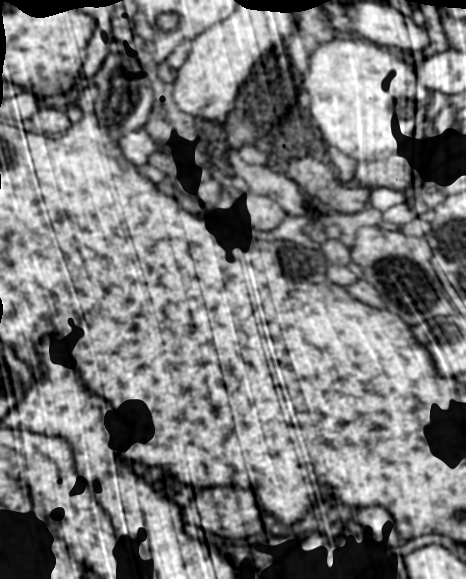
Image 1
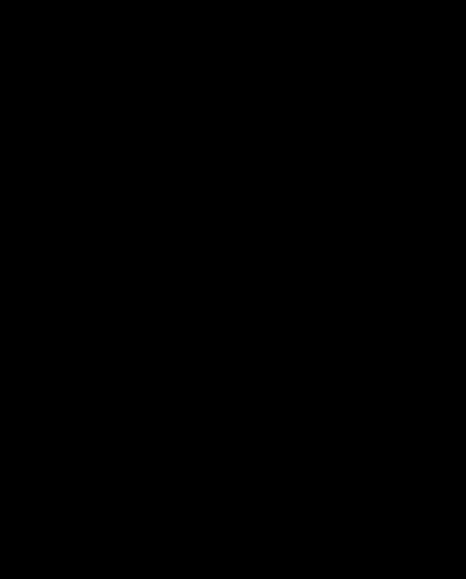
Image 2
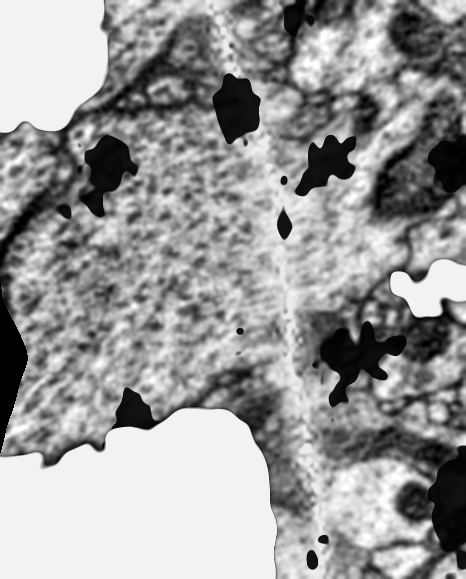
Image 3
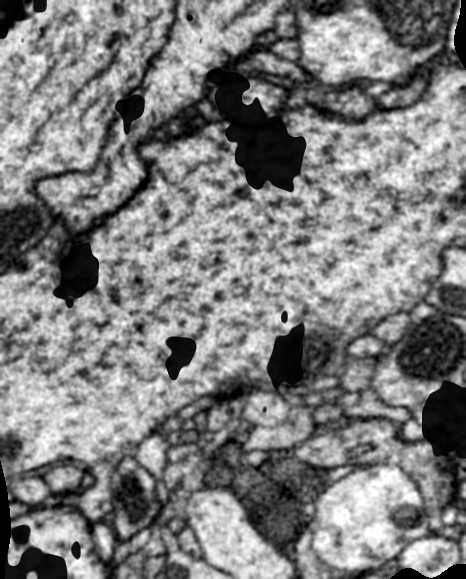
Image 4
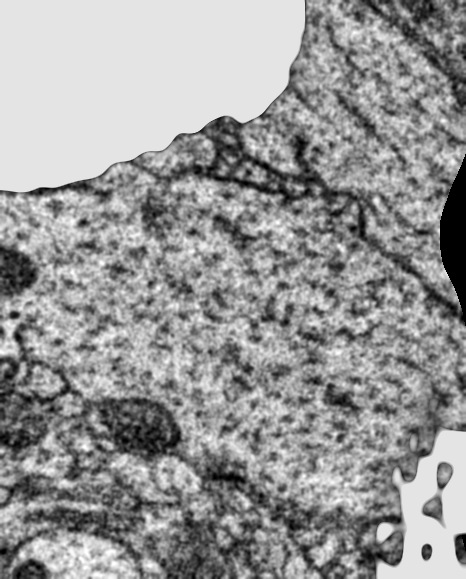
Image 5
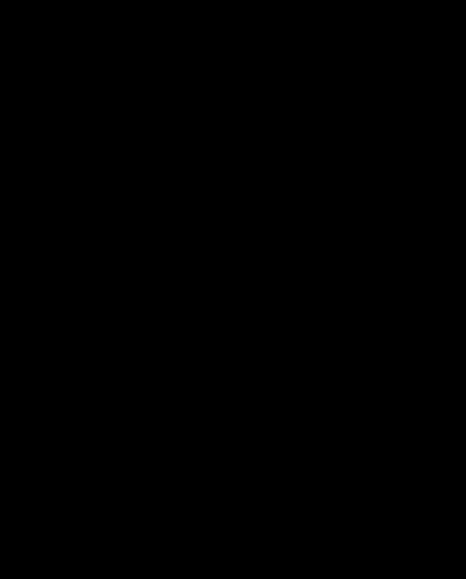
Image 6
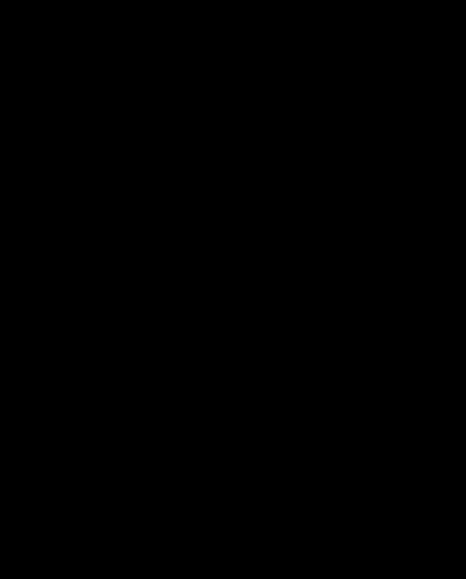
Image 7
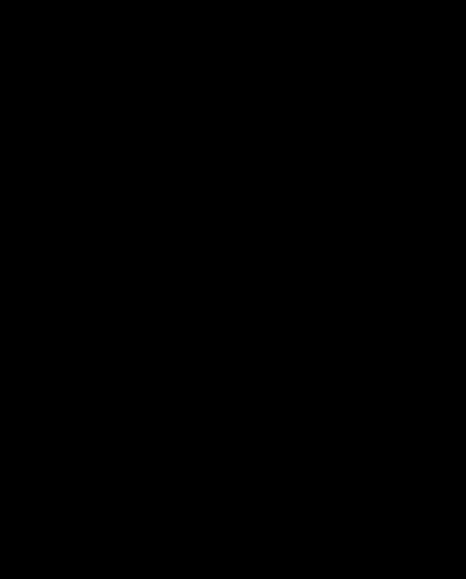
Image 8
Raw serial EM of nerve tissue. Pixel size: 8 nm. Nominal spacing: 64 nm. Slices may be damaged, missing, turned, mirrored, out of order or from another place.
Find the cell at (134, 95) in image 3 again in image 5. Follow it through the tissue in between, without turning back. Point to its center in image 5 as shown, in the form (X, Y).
(292, 187)

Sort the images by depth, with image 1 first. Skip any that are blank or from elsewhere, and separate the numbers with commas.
1, 4, 5, 3

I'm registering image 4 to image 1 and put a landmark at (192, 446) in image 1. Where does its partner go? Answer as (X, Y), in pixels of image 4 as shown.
(214, 161)

